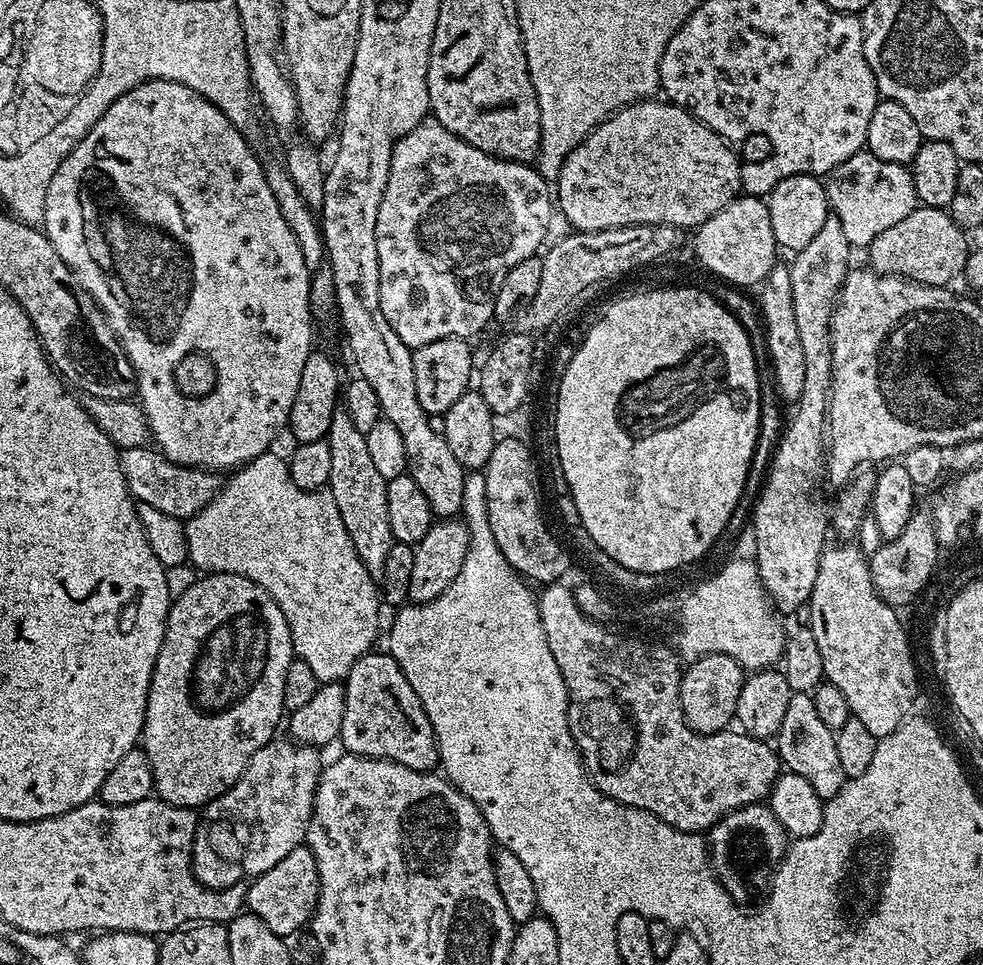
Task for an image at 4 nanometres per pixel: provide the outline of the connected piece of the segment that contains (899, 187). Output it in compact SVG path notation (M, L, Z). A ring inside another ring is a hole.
M867 150L846 158L826 177L828 206L831 215L842 222L842 231L853 249L864 250L882 230L902 222L918 206L911 171L903 164L886 162Z

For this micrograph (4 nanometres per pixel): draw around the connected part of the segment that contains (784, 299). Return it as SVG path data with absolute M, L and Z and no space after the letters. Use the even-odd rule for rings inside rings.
M777 266L770 270L762 285L760 300L758 296L758 311L762 317L762 331L768 348L767 359L772 366L772 373L776 379L776 390L780 394L781 401L795 402L802 394L802 386L806 382L806 354L802 354L802 342L798 339L798 322L794 322L794 294L790 290L790 274L788 268Z

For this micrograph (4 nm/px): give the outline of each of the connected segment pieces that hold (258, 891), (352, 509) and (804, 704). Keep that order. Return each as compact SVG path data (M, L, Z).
M301 846L290 850L290 854L282 858L282 862L270 866L270 870L255 877L247 885L246 908L251 915L262 918L262 922L266 922L266 926L270 926L274 934L292 938L303 924L305 927L311 921L319 889L314 854L307 846Z
M336 411L326 439L330 446L327 491L332 492L334 502L338 502L338 514L342 514L346 534L350 534L354 550L358 550L362 566L366 566L373 580L379 582L386 570L386 554L390 554L390 546L394 543L390 530L390 513L386 510L388 481L382 478L382 474L378 474L378 469L370 459L370 449L366 446L366 434L354 426L347 411Z
M794 692L792 694L786 714L782 717L781 726L774 737L774 747L783 767L787 771L806 778L806 782L810 782L810 786L814 786L814 794L818 794L821 800L826 802L830 798L834 798L834 794L838 794L838 790L842 790L846 777L838 759L838 746L836 745L835 735L823 724L822 717L818 715L809 693Z

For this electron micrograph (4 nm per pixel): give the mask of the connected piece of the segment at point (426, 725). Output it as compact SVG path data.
M384 650L367 652L354 662L343 685L346 714L338 740L344 743L345 753L398 762L419 772L431 772L439 765L440 751L434 726L418 694L414 694L414 686L406 682L406 674L402 674L393 656Z

